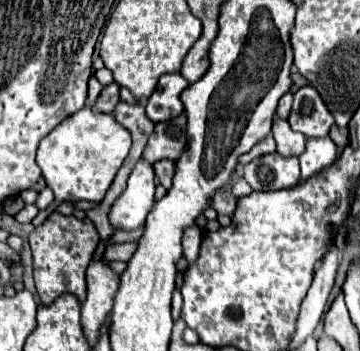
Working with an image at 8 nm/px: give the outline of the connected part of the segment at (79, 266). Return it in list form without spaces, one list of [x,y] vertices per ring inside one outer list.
[[[56,210],[48,216],[48,220],[42,226],[38,226],[30,234],[30,246],[34,256],[34,280],[42,304],[52,304],[64,292],[72,292],[74,296],[78,296],[80,302],[86,298],[84,272],[92,260],[98,242],[100,242],[100,234],[96,232],[92,220],[66,218]]]

